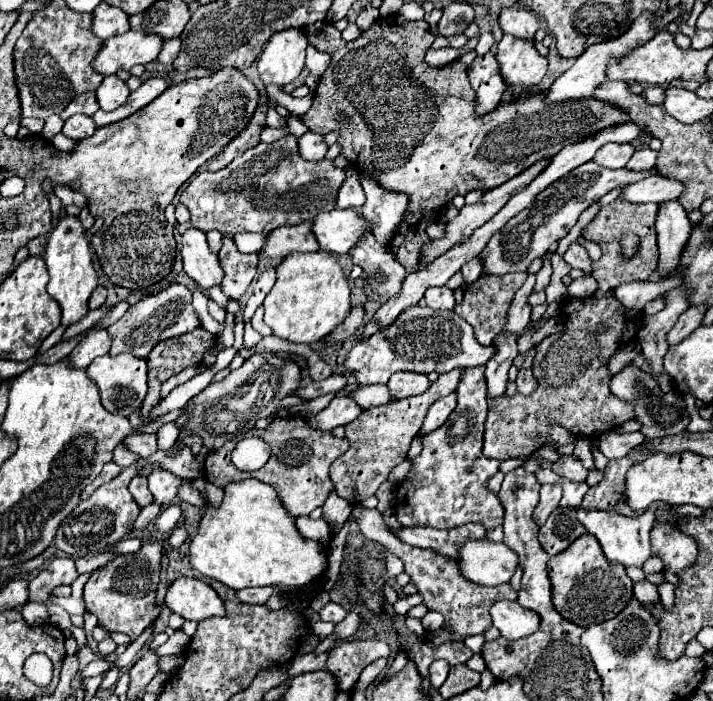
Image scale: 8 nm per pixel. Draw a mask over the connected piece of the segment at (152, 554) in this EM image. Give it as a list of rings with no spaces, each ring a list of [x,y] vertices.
[[[145,542],[137,552],[117,556],[99,570],[95,570],[83,590],[85,606],[99,618],[99,624],[109,632],[127,634],[131,640],[143,634],[157,616],[161,614],[155,592],[161,582],[161,558],[163,558],[163,544],[161,542]]]

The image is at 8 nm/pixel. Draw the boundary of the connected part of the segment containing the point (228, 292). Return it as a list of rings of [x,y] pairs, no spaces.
[[[223,236],[223,248],[219,250],[219,262],[225,270],[225,278],[221,284],[221,290],[225,296],[239,300],[247,286],[251,284],[255,272],[257,272],[257,254],[241,254],[235,246],[233,236]]]

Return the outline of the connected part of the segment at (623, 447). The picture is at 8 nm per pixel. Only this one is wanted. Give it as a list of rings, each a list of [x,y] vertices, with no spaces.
[[[615,430],[603,434],[599,438],[599,450],[611,460],[611,458],[623,458],[627,456],[627,450],[631,450],[633,446],[641,444],[645,440],[645,436],[641,432],[633,432],[633,434],[619,434]]]

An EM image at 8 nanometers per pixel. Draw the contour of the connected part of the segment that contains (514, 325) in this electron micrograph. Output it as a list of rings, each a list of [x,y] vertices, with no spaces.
[[[529,274],[525,284],[517,290],[517,294],[511,302],[511,308],[509,308],[509,314],[507,314],[507,324],[505,324],[503,332],[519,336],[531,324],[531,306],[527,304],[527,296],[533,292],[535,282],[536,275]]]

